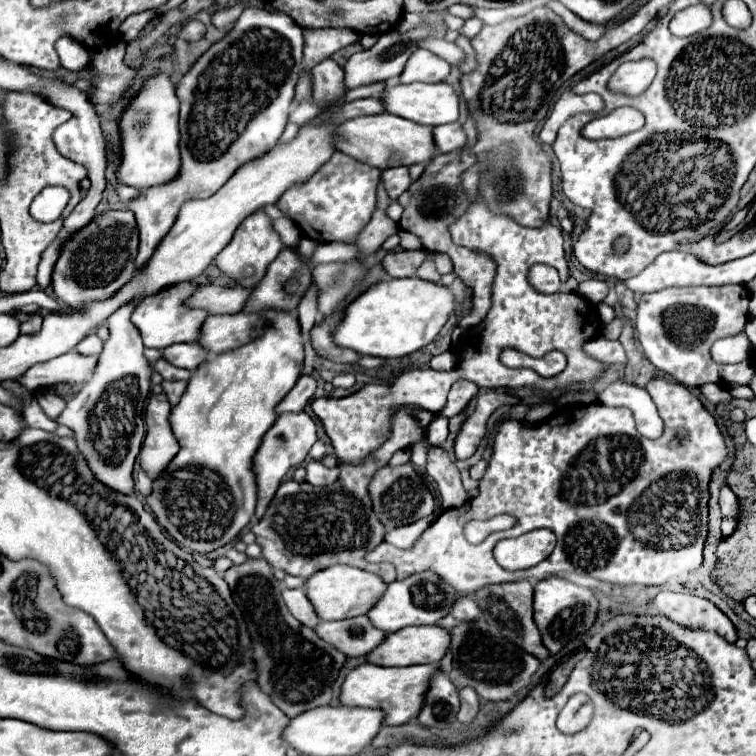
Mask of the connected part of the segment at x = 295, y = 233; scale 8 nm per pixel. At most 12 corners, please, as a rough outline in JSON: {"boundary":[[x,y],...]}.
{"boundary":[[286,217],[274,221],[284,245],[298,245],[302,233]]}

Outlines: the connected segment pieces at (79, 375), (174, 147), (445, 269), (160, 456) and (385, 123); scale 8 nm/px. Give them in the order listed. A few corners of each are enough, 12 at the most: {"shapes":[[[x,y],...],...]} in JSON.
{"shapes":[[[72,351],[34,365],[16,381],[30,391],[86,383],[96,357]],[[148,77],[122,117],[118,183],[176,177],[178,97]],[[437,253],[435,264],[440,275],[452,272],[453,264],[448,255]],[[152,395],[140,467],[154,481],[180,445],[170,429],[170,403]],[[390,113],[336,129],[336,149],[378,169],[428,163],[432,127]]]}

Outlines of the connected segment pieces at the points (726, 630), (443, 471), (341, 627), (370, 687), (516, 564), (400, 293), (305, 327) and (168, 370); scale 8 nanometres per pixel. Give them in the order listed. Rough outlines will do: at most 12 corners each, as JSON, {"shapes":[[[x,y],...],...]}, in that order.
{"shapes":[[[672,591],[654,597],[656,611],[734,643],[732,621],[708,599]],[[428,447],[428,473],[444,509],[460,507],[460,473],[441,447]],[[366,615],[314,631],[346,657],[362,657],[384,639]],[[438,665],[352,669],[348,707],[384,709],[384,725],[416,719]],[[548,529],[502,539],[494,557],[504,569],[544,561],[556,545]],[[418,277],[370,285],[332,331],[382,359],[434,341],[448,287]],[[312,281],[298,305],[304,335],[318,317],[318,289]],[[156,361],[156,371],[168,381],[188,381],[190,371]]]}

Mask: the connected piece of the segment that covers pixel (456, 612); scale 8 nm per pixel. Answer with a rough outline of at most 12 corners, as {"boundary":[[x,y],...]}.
{"boundary":[[460,595],[452,605],[458,621],[476,619],[480,613],[470,595]]}

